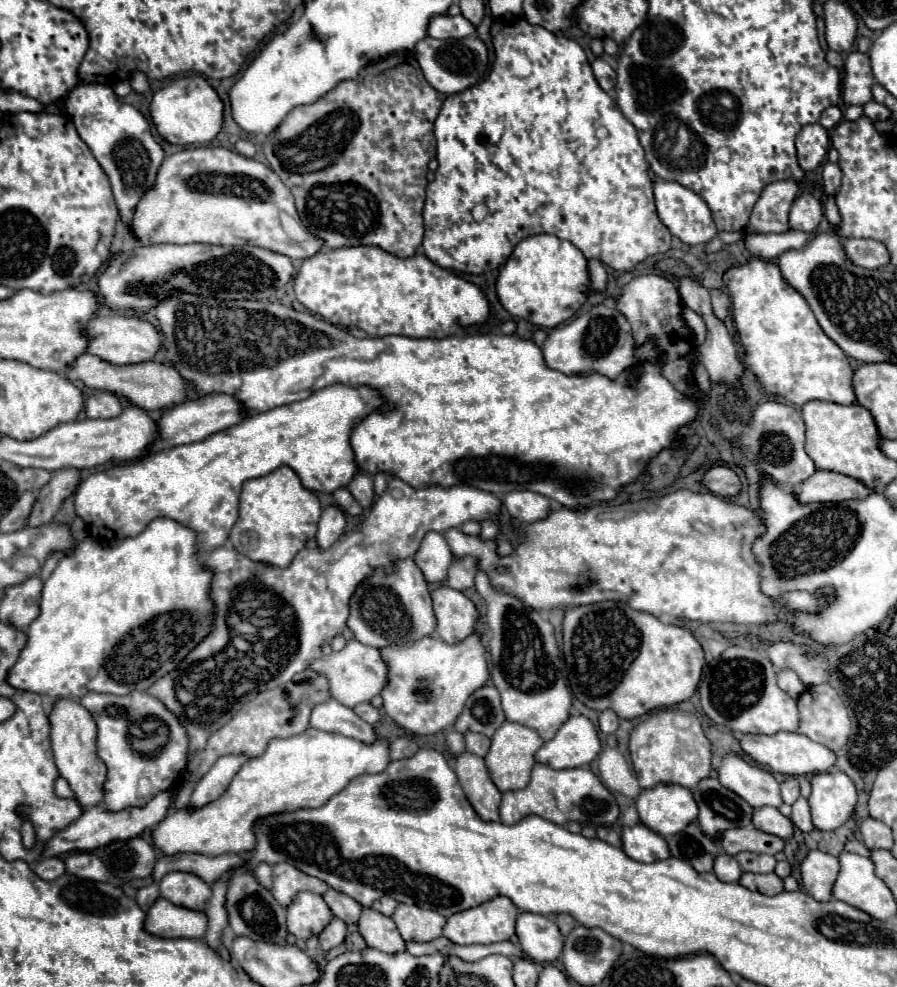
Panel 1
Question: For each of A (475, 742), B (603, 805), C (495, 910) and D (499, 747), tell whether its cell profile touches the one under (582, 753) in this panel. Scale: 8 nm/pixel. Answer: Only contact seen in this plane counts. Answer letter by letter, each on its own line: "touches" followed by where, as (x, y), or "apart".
A: apart
B: touches (562, 768)
C: apart
D: touches (535, 752)

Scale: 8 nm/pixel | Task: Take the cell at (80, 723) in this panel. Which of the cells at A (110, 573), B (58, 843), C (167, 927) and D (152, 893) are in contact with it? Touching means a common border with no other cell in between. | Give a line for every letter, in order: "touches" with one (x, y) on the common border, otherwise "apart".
A: touches (66, 697)
B: touches (92, 806)
C: apart
D: apart

